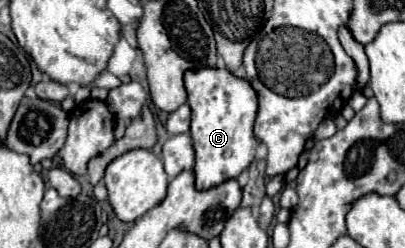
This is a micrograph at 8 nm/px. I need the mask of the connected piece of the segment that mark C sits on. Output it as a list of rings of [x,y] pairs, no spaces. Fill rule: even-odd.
[[[199,69],[185,73],[185,87],[191,107],[191,137],[195,147],[195,187],[207,191],[229,179],[239,177],[255,157],[259,145],[253,123],[257,97],[245,79],[231,75],[227,69]]]

